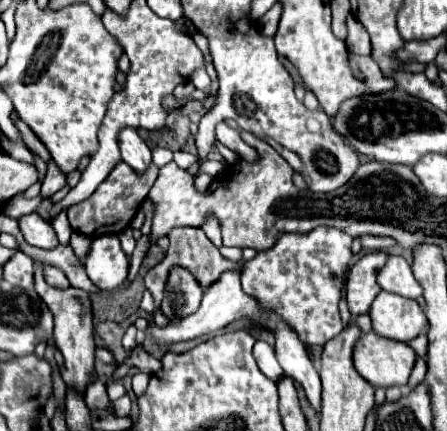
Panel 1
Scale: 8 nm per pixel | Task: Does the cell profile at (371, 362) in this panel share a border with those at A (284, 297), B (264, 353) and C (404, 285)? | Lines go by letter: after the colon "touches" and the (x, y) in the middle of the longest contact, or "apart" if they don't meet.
A: apart
B: apart
C: apart

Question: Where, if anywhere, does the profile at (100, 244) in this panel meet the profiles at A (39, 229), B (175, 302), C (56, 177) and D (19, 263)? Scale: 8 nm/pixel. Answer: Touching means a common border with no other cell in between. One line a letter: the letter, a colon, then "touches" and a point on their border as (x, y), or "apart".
A: apart
B: apart
C: apart
D: apart

